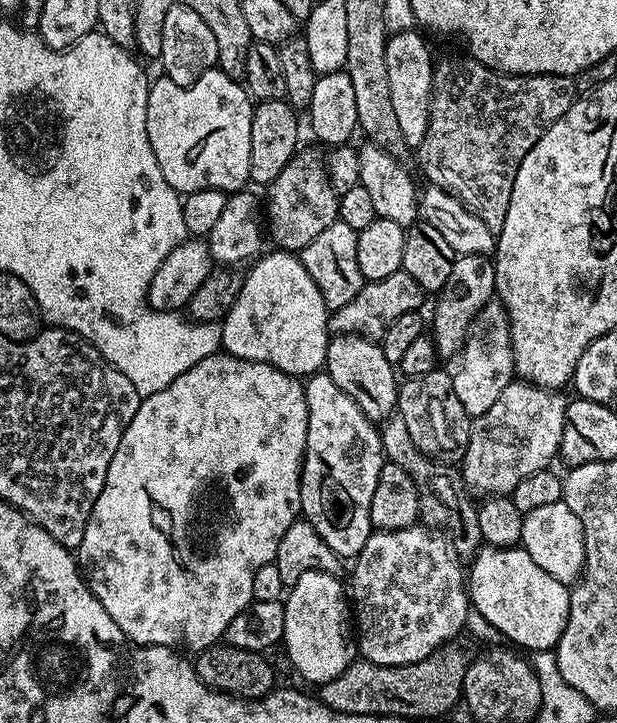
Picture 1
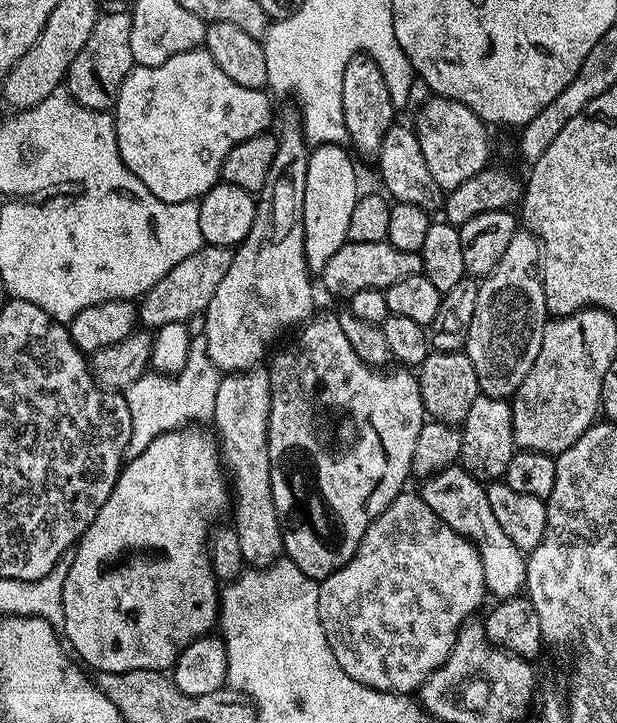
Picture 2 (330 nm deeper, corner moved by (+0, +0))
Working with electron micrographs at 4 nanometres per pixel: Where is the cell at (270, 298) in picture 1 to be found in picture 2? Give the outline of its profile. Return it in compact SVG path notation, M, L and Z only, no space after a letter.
M299 131L296 132L281 135L276 145L270 181L272 233L268 241L253 252L244 246L235 253L232 265L218 283L202 316L202 335L208 343L208 356L224 374L239 374L263 361L260 359L264 351L287 328L303 325L314 312L313 277L304 253L304 191L310 144Z

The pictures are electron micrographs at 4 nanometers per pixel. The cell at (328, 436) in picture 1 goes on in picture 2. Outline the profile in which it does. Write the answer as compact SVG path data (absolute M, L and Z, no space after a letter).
M324 312L319 315L313 315L300 330L300 337L296 340L293 348L288 348L273 364L270 364L270 414L268 415L268 461L270 462L270 482L272 483L272 497L274 498L274 510L280 515L280 523L282 525L282 535L284 538L283 551L286 553L287 559L293 560L298 566L298 570L305 572L307 576L311 576L313 580L319 582L324 577L334 574L342 566L346 566L346 562L350 562L352 555L360 549L362 538L366 534L366 530L372 523L381 516L390 506L390 502L394 502L394 498L400 492L405 491L408 476L413 475L412 460L408 456L382 456L378 438L374 432L370 432L368 424L364 424L366 420L358 418L358 408L360 400L366 400L366 384L370 388L370 374L366 374L362 364L365 358L354 350L354 346L350 345L350 340L343 333L339 317L333 312Z

